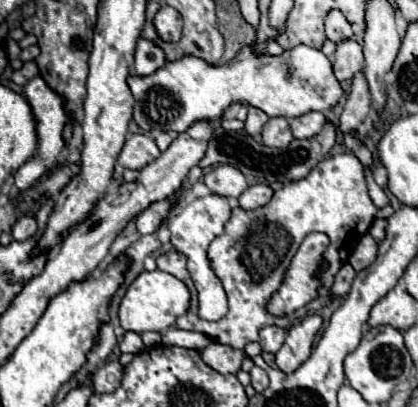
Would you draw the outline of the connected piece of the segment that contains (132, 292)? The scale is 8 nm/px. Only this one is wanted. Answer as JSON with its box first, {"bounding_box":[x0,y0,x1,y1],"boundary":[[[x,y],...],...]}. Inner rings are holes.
{"bounding_box":[119,271,189,333],"boundary":[[[143,271],[129,287],[119,305],[119,321],[125,331],[145,333],[145,331],[163,331],[175,323],[189,309],[189,289],[183,281],[165,271]]]}

